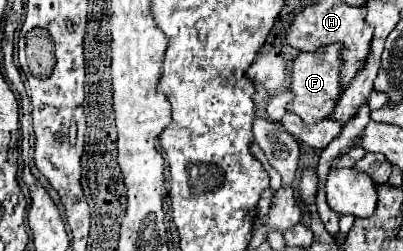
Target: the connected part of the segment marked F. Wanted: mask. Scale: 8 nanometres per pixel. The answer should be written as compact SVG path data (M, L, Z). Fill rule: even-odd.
M340 43L320 47L312 53L300 53L294 59L294 67L290 73L288 87L294 89L294 101L288 105L288 111L302 117L304 123L308 123L308 125L314 125L314 123L320 123L320 121L332 117L334 109L340 101L340 95L342 95L342 75L340 75L342 65L344 65L344 61L342 61Z

